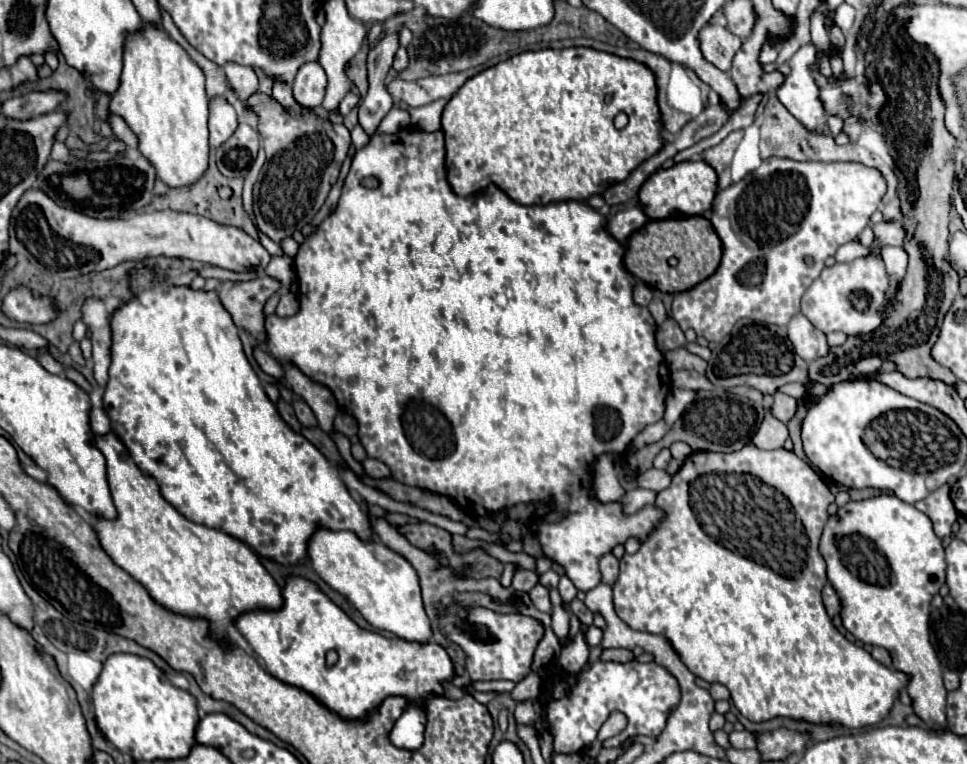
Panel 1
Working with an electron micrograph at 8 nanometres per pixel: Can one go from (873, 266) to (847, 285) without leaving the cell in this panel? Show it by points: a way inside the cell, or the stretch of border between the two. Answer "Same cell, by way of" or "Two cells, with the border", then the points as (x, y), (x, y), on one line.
Same cell, by way of (858, 272)

